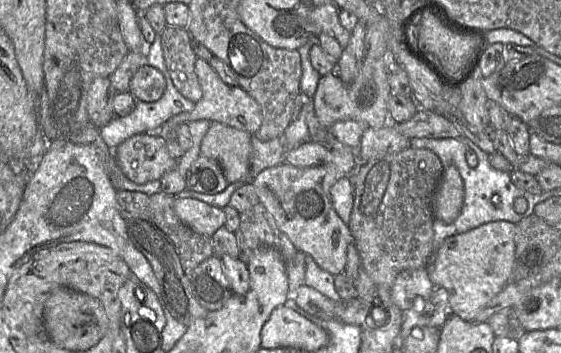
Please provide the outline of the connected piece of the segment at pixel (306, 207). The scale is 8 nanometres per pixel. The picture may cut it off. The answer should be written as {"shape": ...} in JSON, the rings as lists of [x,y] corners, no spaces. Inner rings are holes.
{"shape":[[[335,142],[325,144],[330,148],[329,160],[312,167],[295,167],[286,162],[261,171],[251,182],[260,202],[263,204],[278,229],[293,243],[295,248],[311,256],[316,263],[330,274],[342,272],[347,262],[347,248],[352,242],[348,224],[337,214],[330,195],[331,186],[340,178],[351,175],[358,167],[357,152],[351,147]]]}

